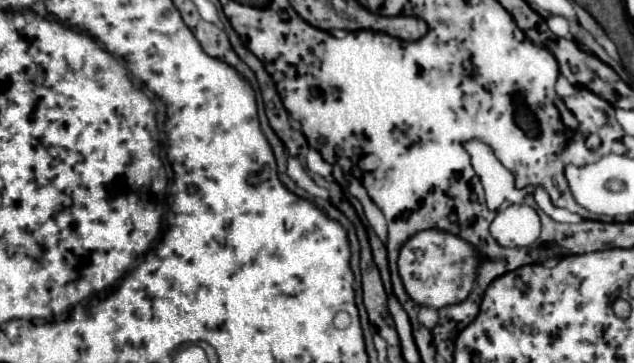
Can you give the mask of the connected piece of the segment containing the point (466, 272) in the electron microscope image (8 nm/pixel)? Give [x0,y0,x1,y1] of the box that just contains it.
[397,229,481,309]

